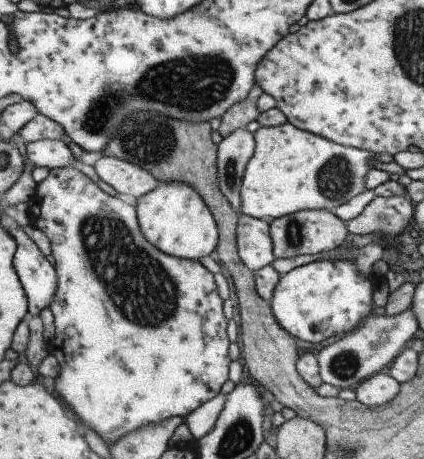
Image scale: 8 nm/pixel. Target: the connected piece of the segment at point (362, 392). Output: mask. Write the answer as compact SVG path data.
M385 371L367 378L354 391L357 400L376 408L388 404L400 392L400 387L401 384Z

